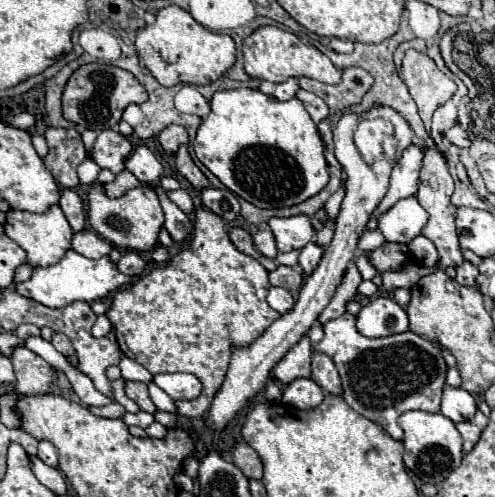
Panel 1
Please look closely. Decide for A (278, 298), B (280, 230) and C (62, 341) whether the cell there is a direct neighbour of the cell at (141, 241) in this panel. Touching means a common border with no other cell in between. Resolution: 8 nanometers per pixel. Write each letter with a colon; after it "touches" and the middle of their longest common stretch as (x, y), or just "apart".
A: apart
B: apart
C: apart

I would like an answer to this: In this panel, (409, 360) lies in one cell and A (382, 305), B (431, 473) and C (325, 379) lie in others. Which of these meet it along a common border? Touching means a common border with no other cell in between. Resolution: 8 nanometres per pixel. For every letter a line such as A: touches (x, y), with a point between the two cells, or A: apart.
A: touches (375, 337)
B: touches (410, 410)
C: touches (335, 367)

